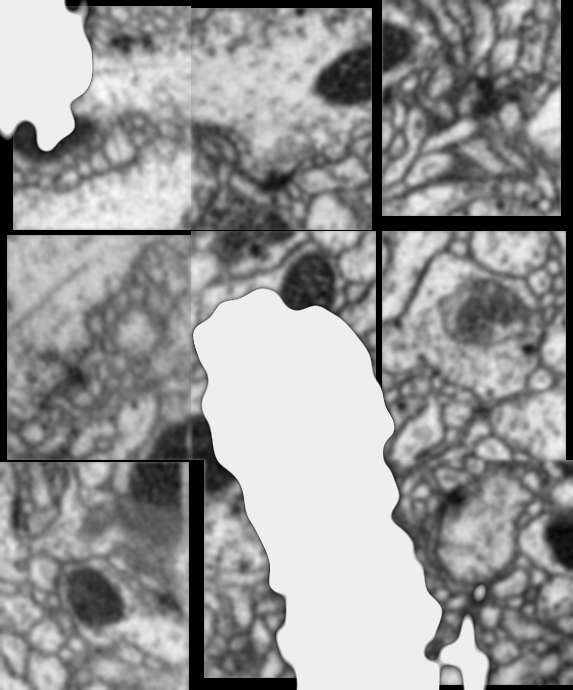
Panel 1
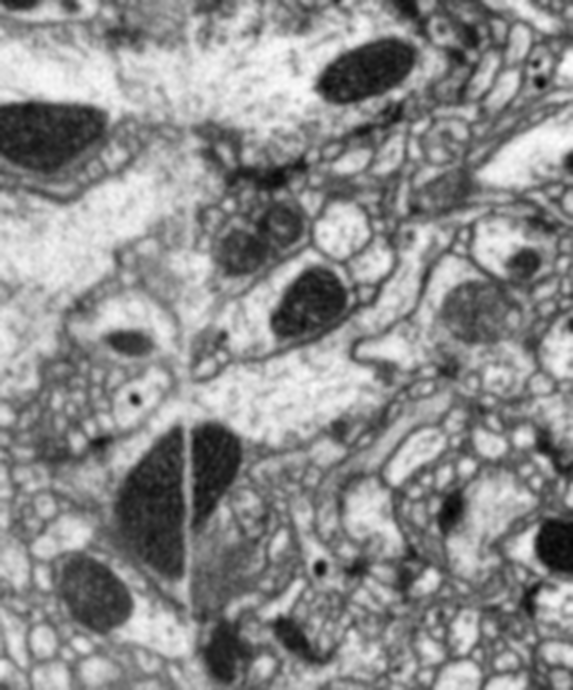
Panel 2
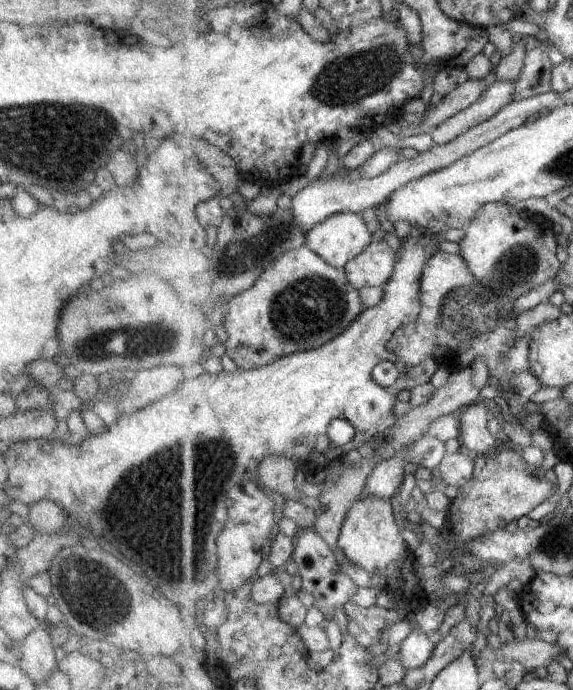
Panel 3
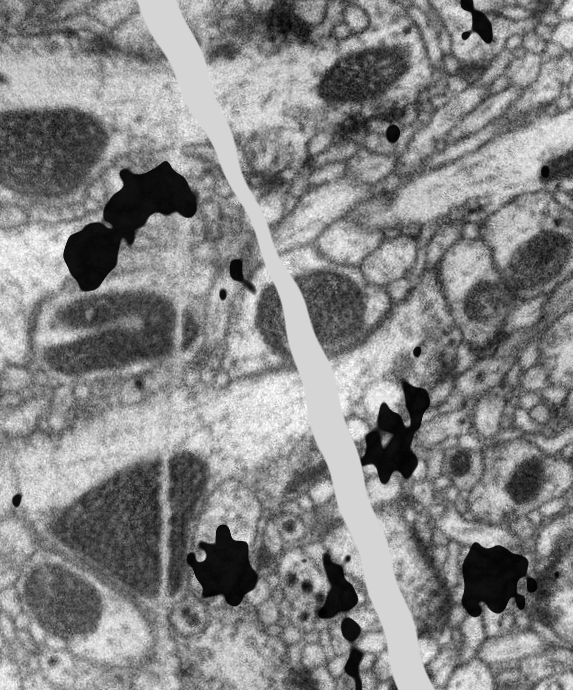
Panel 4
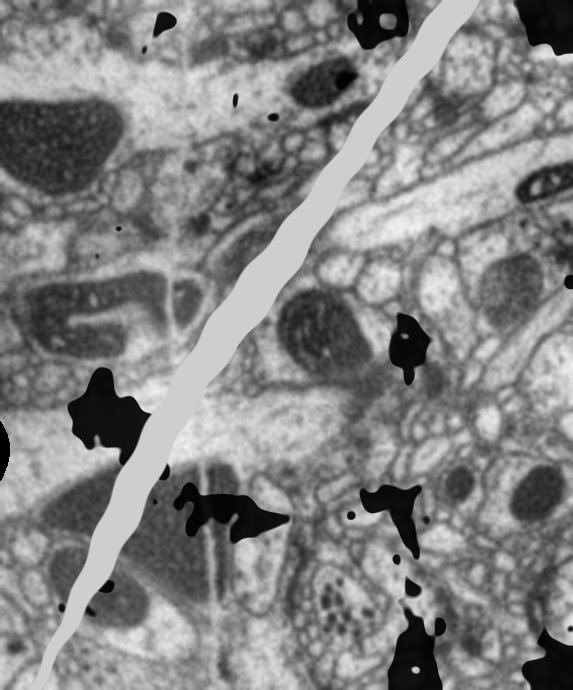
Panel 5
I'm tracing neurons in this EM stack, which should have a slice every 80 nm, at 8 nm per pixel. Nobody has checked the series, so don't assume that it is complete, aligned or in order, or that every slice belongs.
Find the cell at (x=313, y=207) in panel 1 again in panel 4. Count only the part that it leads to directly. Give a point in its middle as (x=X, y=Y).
(x=344, y=242)

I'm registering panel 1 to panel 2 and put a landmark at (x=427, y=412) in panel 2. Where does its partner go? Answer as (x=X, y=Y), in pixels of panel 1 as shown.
(x=419, y=413)

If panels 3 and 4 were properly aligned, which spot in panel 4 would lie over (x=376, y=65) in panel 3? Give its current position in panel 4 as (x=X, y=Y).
(x=398, y=57)

